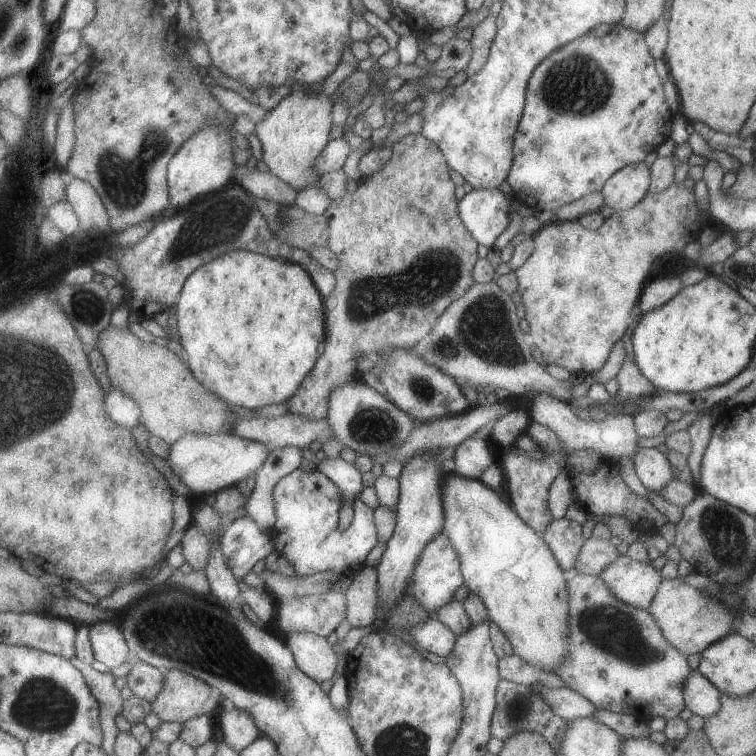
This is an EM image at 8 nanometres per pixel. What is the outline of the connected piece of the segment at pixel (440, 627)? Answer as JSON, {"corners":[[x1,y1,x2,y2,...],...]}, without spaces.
{"corners":[[435,617,427,622,418,622,407,632,422,650,439,657,449,658,458,642,455,632]]}

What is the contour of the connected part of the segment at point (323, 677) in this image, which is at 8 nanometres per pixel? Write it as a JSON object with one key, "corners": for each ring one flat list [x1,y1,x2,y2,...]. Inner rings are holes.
{"corners":[[311,632,289,635,288,646,294,652,299,669,317,683,331,681,343,670,343,663,324,637]]}

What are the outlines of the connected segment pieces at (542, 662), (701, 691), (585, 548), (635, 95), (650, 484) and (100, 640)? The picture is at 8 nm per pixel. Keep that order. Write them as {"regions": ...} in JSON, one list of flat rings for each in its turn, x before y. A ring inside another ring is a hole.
{"regions":[[[448,472,442,485,442,498,444,505,442,532,451,540,451,545,459,556,469,592,477,594,477,597,483,600,490,620,501,628,516,656,528,664,552,672,556,664,566,657,570,647,566,640,568,634,566,573,558,566,553,552,549,552,547,544,519,520,517,512,513,512,511,506,503,504,501,496,480,479]],[[695,669,684,682,684,706,705,719,720,710,720,693]],[[590,537,584,540,579,550,573,572,599,576,604,568,619,556,616,547,609,544,608,541]],[[619,24,613,26,606,36,595,38,595,36,587,33,570,41,563,48,569,50,569,52,565,52,565,56,561,56,561,50,555,50,555,54,550,53,531,74,526,86,522,115,517,124,515,134,513,134,513,165,510,167,505,181,505,186,509,189,515,201,536,211,553,211,583,196,601,191,607,178,610,178,617,170,627,164,643,161,647,153,657,150,660,145,670,138,670,131,672,130,673,118,664,102,663,77,659,76,654,68,655,61,647,51,643,35,635,33,633,29,621,27],[535,138,545,139,541,142,541,148,535,148,535,146,531,145]],[[640,448,631,458,635,475,647,491,658,493,674,480,675,472,670,468,664,453,656,448]],[[99,622,90,627,90,640,96,660,110,670,132,659,130,644,126,642,123,625,115,622]]]}

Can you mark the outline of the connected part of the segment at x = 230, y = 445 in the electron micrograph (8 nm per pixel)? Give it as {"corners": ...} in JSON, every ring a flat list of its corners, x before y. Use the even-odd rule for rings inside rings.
{"corners":[[234,433,191,434,171,446,167,462,183,484,193,492,193,496,199,492,199,496,204,499,221,490,237,487,243,480,254,476,265,465,270,452,265,443,242,438]]}

